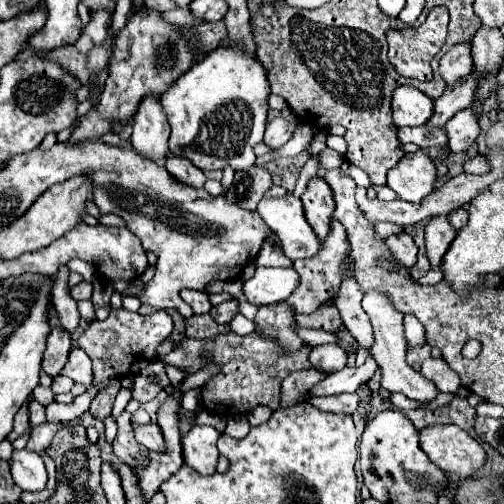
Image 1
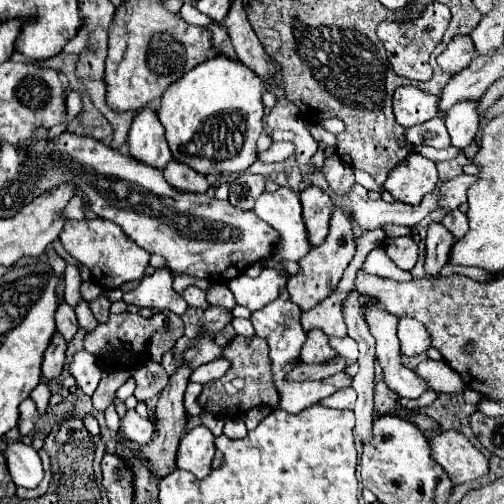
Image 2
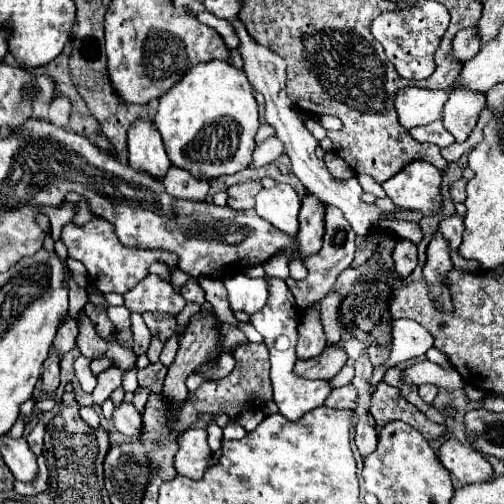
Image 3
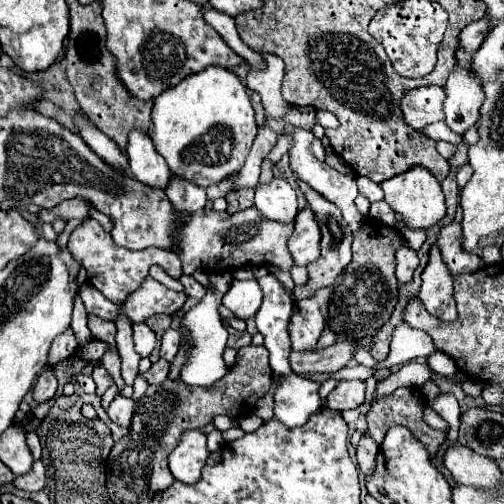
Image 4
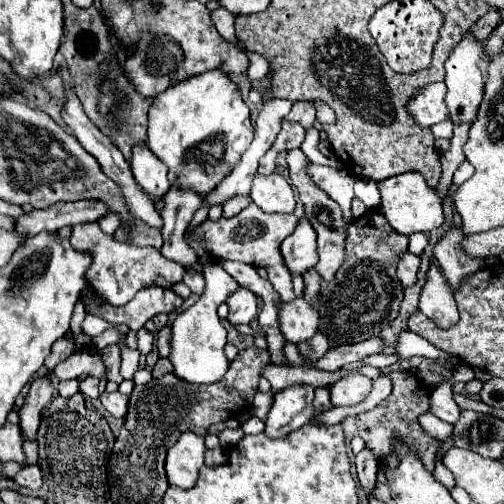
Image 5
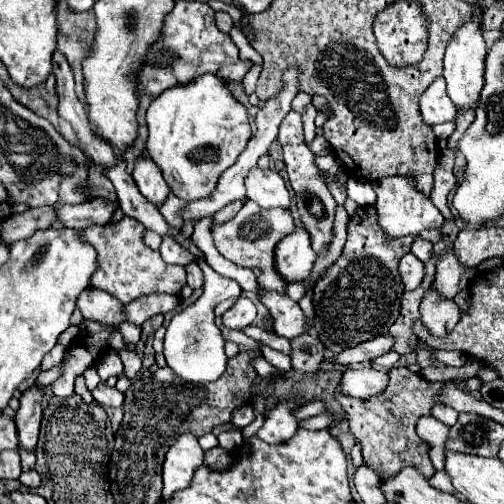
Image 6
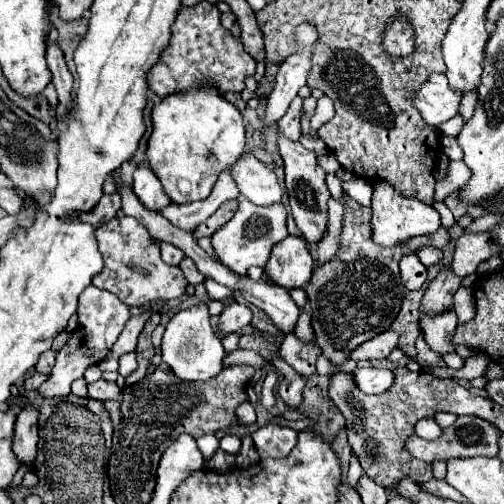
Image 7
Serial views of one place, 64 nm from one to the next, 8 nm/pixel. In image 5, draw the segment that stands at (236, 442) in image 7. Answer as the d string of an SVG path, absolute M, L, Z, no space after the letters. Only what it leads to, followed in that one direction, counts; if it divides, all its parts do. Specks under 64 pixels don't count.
M226 428L226 430L222 430L220 434L220 442L222 442L222 446L226 448L226 446L234 446L242 436L244 436L244 432L242 432L242 428L236 428L236 430L230 430L230 428Z

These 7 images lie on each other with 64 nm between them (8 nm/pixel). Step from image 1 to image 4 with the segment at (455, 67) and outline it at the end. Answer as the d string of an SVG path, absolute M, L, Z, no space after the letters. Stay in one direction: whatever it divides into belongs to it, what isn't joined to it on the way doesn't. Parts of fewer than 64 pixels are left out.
M486 18L468 24L460 32L460 36L458 36L458 40L460 40L460 52L466 54L466 56L472 56L480 48L486 32L488 32L488 20Z

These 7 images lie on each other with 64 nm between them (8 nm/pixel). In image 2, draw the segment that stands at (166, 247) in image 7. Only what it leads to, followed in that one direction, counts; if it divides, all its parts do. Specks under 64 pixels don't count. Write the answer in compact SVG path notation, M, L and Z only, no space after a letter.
M170 160L168 168L164 168L164 176L176 190L182 192L206 192L210 186L206 182L206 176L200 176L188 168L188 164L180 164L178 160Z

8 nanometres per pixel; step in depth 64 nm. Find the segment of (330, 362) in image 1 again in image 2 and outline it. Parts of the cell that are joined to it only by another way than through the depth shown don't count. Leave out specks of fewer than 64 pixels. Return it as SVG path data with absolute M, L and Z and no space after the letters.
M310 330L306 332L306 342L302 346L300 358L308 364L324 364L328 360L336 360L338 352L328 344L322 330Z

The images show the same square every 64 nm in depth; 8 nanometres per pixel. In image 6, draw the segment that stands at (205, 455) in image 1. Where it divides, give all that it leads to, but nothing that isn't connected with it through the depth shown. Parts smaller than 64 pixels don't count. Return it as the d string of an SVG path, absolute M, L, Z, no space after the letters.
M182 434L166 452L166 460L162 466L162 478L164 478L162 498L166 500L174 490L188 488L196 468L200 468L202 462L204 462L204 450L200 448L198 438L194 434Z

